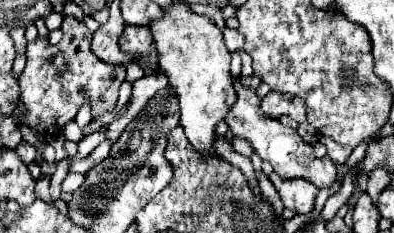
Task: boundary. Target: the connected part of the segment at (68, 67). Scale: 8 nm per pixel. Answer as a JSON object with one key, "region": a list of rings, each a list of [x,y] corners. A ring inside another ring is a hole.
{"region":[[[66,17],[62,31],[62,41],[56,47],[48,45],[48,37],[38,37],[26,45],[26,67],[20,75],[22,103],[28,109],[26,123],[42,135],[58,135],[64,123],[76,117],[86,97],[92,99],[92,117],[112,111],[118,101],[118,87],[126,75],[124,67],[108,65],[96,59],[90,49],[92,33],[84,23],[74,17]],[[56,69],[62,71],[62,77],[56,77]]]}

